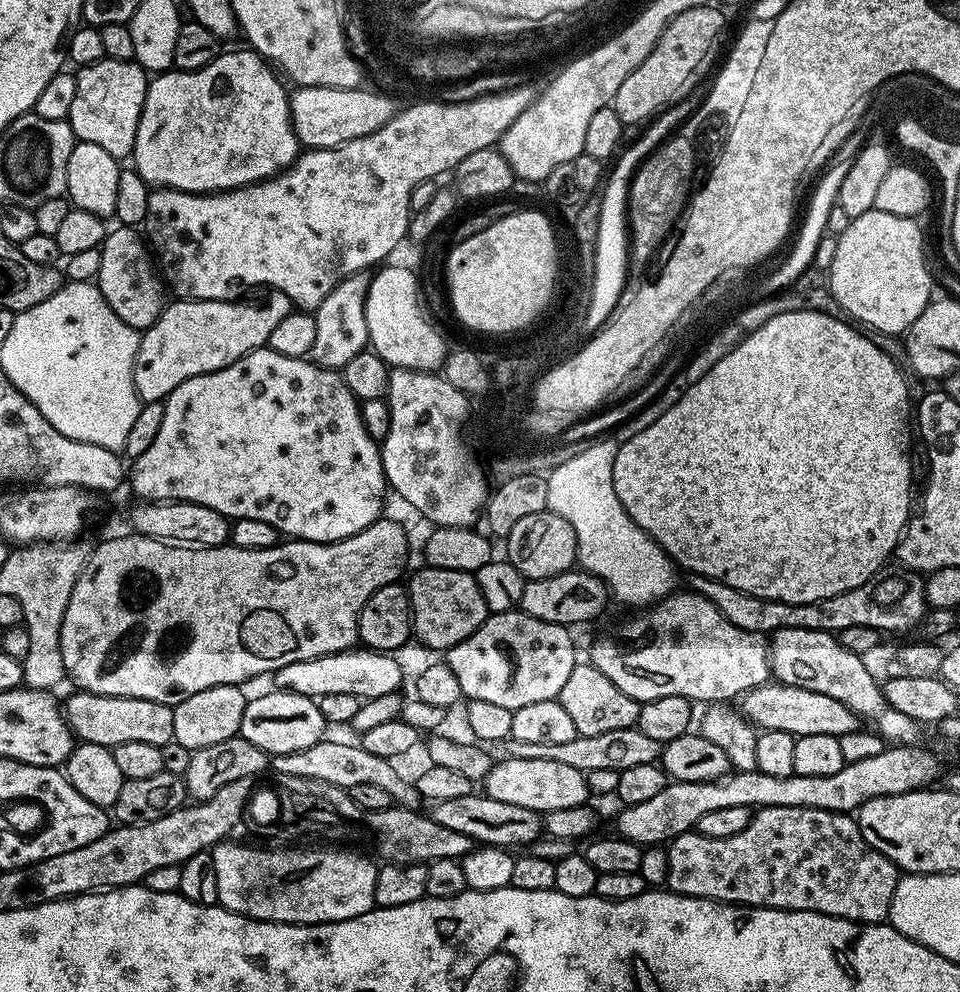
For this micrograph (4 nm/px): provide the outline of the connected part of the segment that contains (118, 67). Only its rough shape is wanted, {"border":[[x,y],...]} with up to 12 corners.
{"border":[[135,60],[75,73],[77,141],[131,157],[150,79]]}

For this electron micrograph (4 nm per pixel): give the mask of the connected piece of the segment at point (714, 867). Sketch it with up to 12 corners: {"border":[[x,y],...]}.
{"border":[[774,806],[667,845],[667,887],[887,921],[901,873],[851,815]]}

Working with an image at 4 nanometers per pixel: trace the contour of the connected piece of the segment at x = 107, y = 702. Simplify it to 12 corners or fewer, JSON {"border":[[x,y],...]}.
{"border":[[73,691],[73,737],[113,748],[173,743],[173,705]]}

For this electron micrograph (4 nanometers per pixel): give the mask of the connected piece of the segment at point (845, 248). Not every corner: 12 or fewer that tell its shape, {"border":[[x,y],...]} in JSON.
{"border":[[871,208],[826,272],[843,311],[907,333],[933,299],[924,232]]}

